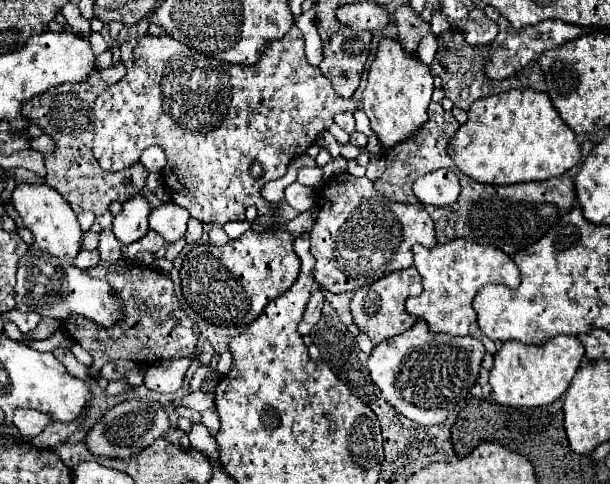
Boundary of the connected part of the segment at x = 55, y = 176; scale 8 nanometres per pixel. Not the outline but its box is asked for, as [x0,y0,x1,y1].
[22,63,148,215]

